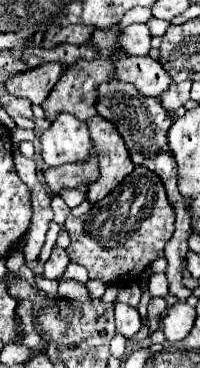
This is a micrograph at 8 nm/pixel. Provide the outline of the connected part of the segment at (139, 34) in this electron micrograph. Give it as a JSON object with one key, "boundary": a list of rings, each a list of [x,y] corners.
{"boundary":[[[132,23],[124,29],[122,33],[124,43],[120,43],[124,47],[124,51],[128,55],[148,55],[150,51],[150,33],[148,27],[144,23]]]}

